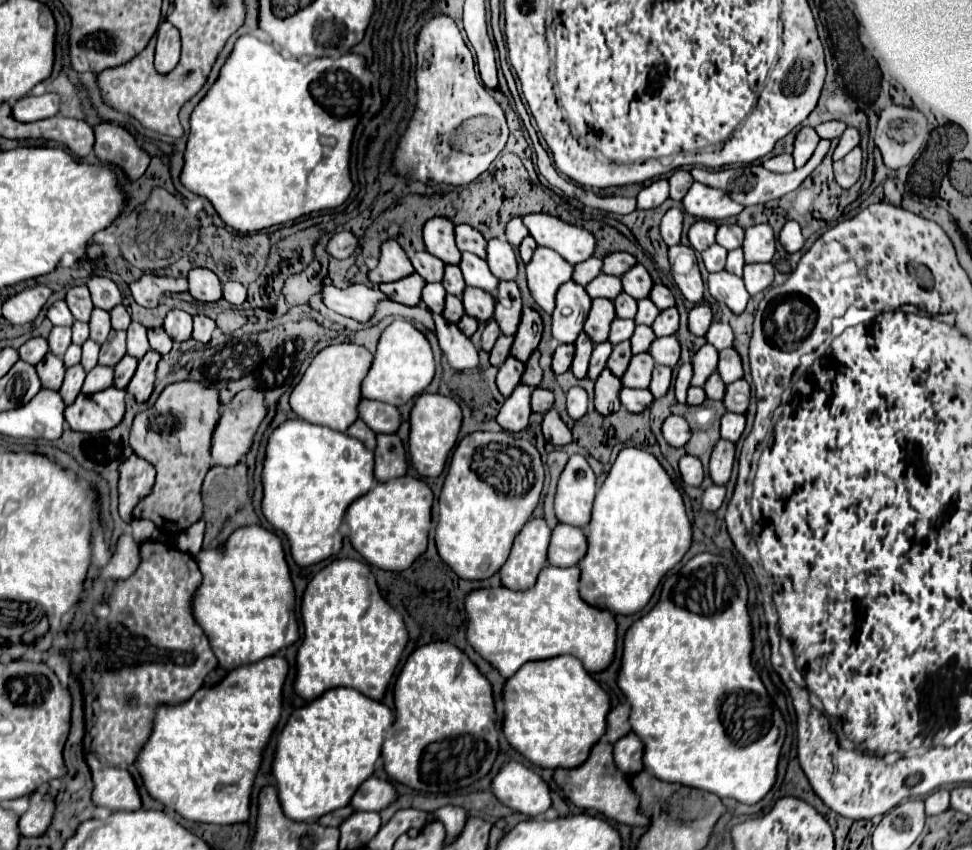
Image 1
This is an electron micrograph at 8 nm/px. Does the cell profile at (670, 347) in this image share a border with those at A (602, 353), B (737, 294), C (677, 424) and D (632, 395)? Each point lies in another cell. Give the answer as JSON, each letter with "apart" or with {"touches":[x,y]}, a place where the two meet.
{"A":"apart","B":"apart","C":"apart","D":"apart"}

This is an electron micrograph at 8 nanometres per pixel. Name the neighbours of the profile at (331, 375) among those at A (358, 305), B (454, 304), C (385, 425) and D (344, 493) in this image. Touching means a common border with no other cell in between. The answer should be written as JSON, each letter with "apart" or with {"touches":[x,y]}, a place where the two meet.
{"A":"apart","B":"apart","C":{"touches":[358,407]},"D":{"touches":[320,424]}}

